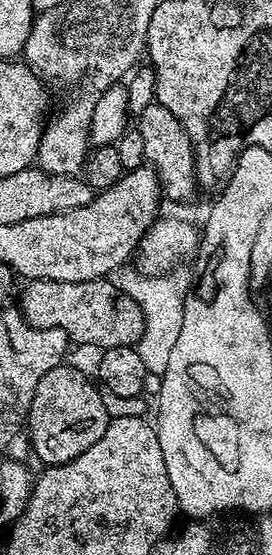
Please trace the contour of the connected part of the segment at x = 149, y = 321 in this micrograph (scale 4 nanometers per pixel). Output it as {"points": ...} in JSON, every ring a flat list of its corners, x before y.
{"points":[[127,269,119,279,123,292,138,302,144,314,143,337,136,345,139,357,146,366,149,375,159,378,164,375,171,351,178,342,182,330,182,318,185,314,185,298,188,284,174,276,175,274,147,274,137,269]]}

